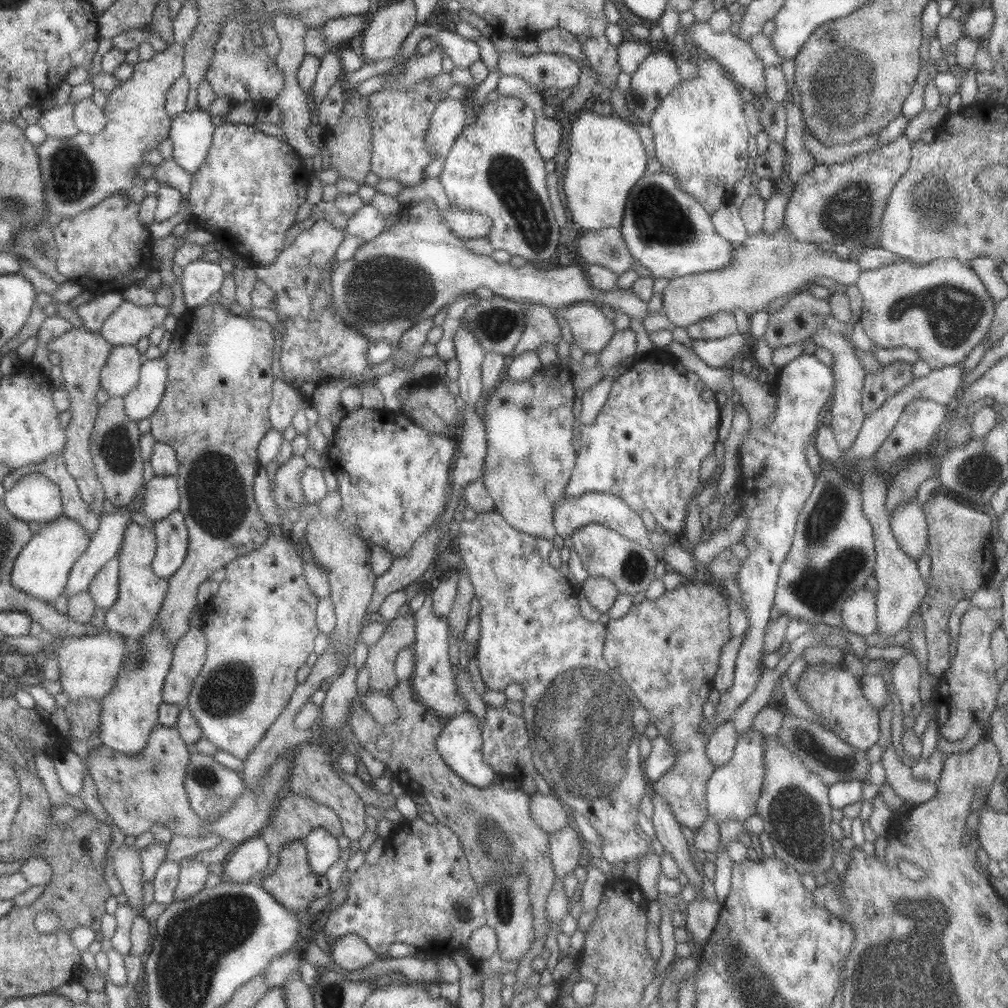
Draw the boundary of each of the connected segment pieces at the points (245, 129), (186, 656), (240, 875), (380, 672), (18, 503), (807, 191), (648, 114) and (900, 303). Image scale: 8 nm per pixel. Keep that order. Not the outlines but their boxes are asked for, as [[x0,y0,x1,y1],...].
[[188,123,311,266],[165,627,209,706],[224,835,273,883],[365,613,418,696],[5,473,65,524],[784,135,913,251],[625,50,683,126],[855,258,995,369]]

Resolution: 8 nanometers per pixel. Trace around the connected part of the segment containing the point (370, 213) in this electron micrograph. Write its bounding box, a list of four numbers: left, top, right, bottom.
[348,204,388,242]

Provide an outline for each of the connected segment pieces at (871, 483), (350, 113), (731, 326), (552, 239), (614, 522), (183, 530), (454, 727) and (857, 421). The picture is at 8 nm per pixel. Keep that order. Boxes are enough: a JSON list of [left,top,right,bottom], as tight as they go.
[[862,472,927,639],[324,88,375,185],[685,312,738,341],[439,93,561,264],[553,493,659,555],[154,510,191,579],[438,713,498,788],[810,324,865,454]]

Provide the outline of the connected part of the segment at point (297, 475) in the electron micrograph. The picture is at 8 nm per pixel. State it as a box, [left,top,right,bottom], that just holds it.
[275,456,310,512]

